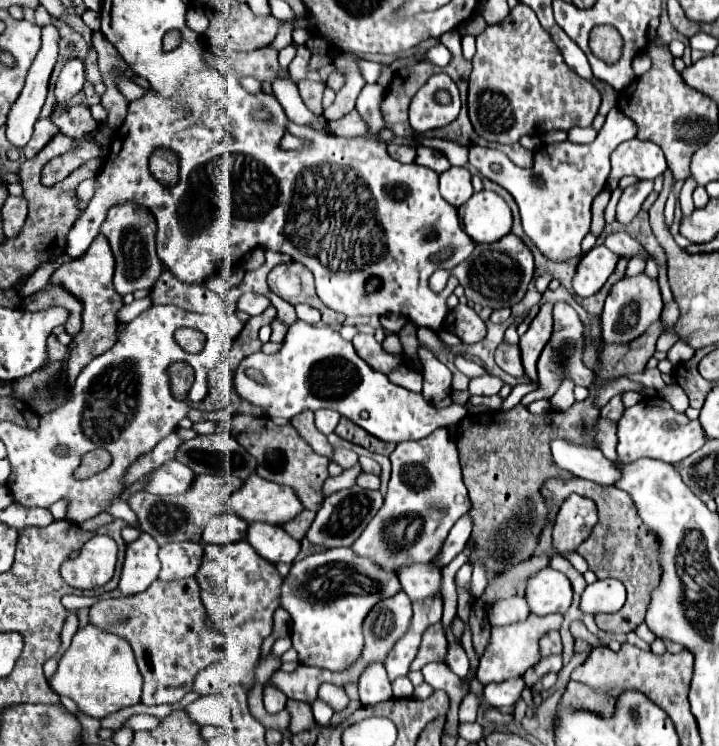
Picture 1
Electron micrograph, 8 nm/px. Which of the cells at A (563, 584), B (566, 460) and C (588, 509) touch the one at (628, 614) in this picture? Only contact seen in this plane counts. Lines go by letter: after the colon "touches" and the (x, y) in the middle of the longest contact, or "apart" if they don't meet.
A: apart
B: touches (593, 481)
C: touches (596, 511)

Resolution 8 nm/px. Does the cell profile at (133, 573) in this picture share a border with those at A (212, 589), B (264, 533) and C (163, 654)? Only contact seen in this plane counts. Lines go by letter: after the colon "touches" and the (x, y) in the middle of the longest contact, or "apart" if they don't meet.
A: apart
B: apart
C: touches (141, 591)

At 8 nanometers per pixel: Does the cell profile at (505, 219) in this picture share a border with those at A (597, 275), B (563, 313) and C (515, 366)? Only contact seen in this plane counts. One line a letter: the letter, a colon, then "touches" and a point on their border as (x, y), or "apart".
A: apart
B: apart
C: apart

